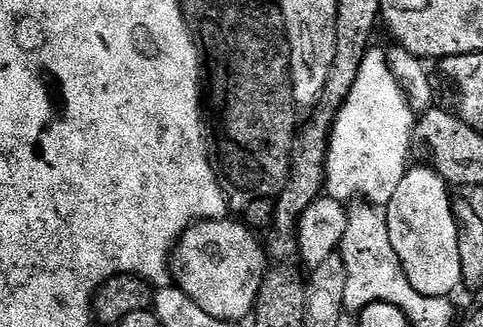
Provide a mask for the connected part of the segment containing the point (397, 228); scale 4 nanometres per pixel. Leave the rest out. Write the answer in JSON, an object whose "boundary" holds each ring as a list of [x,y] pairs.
{"boundary":[[[427,164],[420,165],[413,165],[402,176],[402,184],[398,184],[398,192],[394,192],[394,200],[390,200],[386,207],[390,244],[394,244],[394,252],[415,290],[422,292],[422,296],[447,298],[455,295],[455,290],[461,289],[462,286],[462,264],[458,256],[458,236],[460,233],[456,227],[456,217],[452,211],[454,198],[453,195],[448,195],[450,187],[441,174],[437,174]]]}

